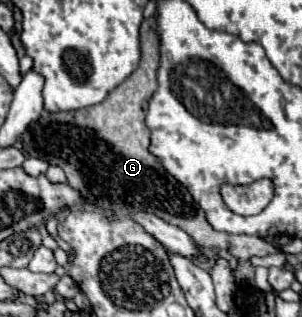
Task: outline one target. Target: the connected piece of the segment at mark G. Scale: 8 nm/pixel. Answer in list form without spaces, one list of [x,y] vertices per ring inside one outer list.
[[[150,16],[140,26],[140,42],[142,42],[142,60],[140,66],[116,88],[108,98],[96,106],[46,114],[40,124],[32,124],[24,138],[24,150],[28,156],[44,158],[50,164],[58,164],[70,182],[76,186],[96,208],[116,212],[116,214],[132,214],[132,210],[148,210],[166,222],[182,228],[200,248],[228,248],[232,256],[240,260],[238,264],[238,282],[244,286],[254,286],[254,268],[250,266],[252,256],[268,256],[280,254],[282,250],[266,242],[258,236],[246,234],[224,234],[214,230],[204,210],[196,206],[190,192],[170,176],[160,160],[152,156],[150,146],[150,130],[144,122],[148,112],[148,102],[158,88],[158,66],[160,66],[160,38],[158,38],[158,18]]]

